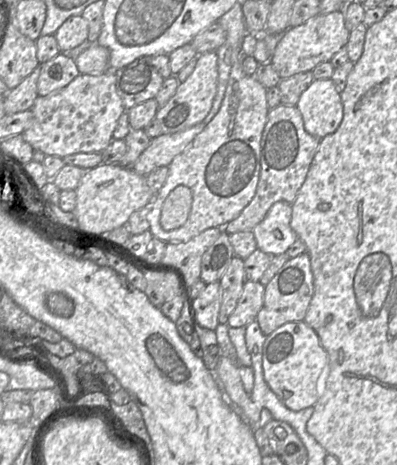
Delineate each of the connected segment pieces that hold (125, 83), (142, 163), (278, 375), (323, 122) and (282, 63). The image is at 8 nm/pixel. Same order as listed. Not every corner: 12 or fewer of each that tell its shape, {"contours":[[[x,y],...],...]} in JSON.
{"contours":[[[144,56],[114,71],[126,110],[156,97],[164,78]],[[206,126],[161,134],[131,166],[142,176],[168,167]],[[304,320],[265,339],[264,379],[288,409],[318,400],[327,355]],[[314,79],[296,104],[306,132],[317,139],[343,119],[341,94]],[[344,11],[281,35],[270,63],[282,79],[312,71],[345,47]]]}

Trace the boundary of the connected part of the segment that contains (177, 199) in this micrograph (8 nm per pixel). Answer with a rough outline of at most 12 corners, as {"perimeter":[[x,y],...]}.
{"perimeter":[[175,187],[165,199],[160,224],[165,231],[187,221],[192,190]]}

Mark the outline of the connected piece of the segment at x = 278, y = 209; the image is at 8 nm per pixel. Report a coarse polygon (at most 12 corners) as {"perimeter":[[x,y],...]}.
{"perimeter":[[274,203],[252,230],[257,249],[285,253],[297,239],[290,203]]}

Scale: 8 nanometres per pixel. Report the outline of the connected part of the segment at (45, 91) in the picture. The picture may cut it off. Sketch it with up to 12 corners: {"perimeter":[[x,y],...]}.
{"perimeter":[[64,53],[41,64],[38,95],[67,86],[80,74]]}

